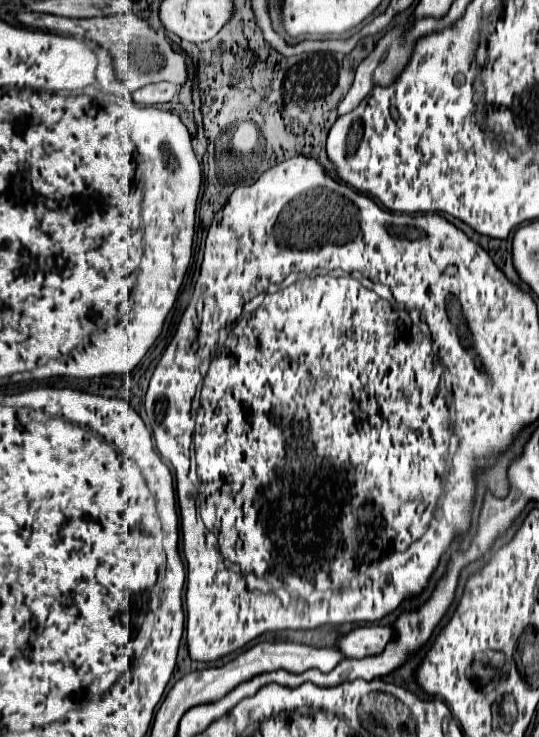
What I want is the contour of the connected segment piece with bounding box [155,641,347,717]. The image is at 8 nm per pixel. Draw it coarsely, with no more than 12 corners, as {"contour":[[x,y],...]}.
{"contour":[[257,643],[223,667],[179,679],[155,717],[183,717],[255,675],[329,673],[339,649]]}

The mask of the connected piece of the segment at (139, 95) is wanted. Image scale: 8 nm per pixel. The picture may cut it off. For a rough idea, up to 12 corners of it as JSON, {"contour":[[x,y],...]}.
{"contour":[[153,83],[135,91],[141,105],[169,103],[179,87]]}

